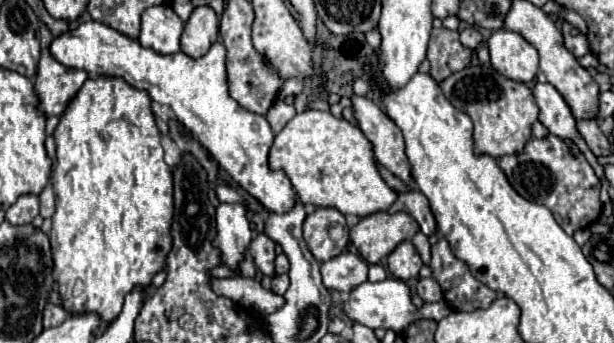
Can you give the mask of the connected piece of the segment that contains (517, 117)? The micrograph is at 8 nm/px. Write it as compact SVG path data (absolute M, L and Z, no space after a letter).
M468 66L454 72L440 82L446 100L466 112L474 122L474 152L500 158L506 154L518 154L522 146L532 138L532 124L538 120L538 106L526 84L514 82L482 66Z

